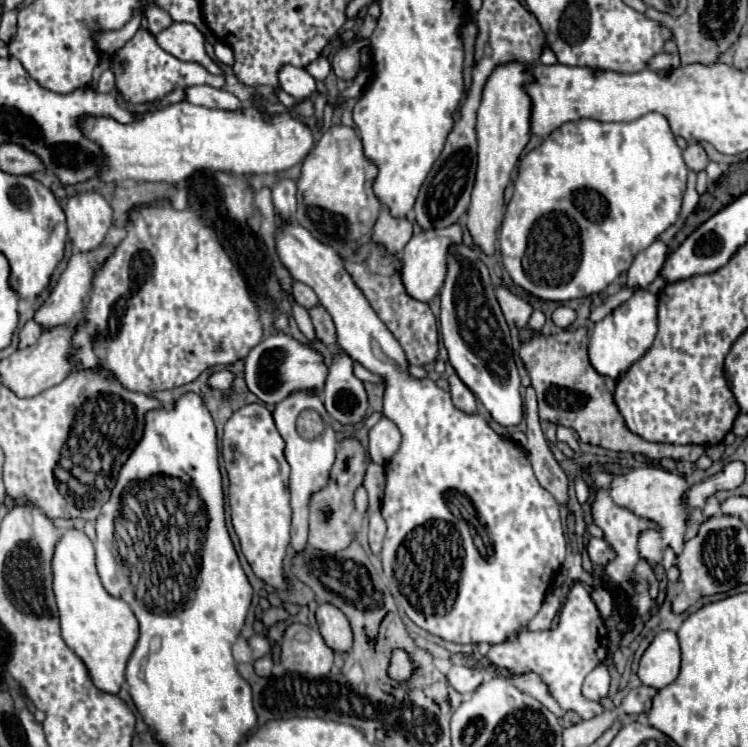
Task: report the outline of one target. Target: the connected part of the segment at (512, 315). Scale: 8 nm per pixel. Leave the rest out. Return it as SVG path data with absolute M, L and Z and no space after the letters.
M495 287L495 295L497 295L501 311L507 319L507 325L523 329L533 313L533 307L527 301L523 301L521 297L513 295L507 287Z

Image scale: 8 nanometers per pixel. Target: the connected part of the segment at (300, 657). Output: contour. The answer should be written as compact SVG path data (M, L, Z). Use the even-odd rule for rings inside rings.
M293 623L283 637L281 663L295 673L323 677L333 667L333 649L323 641L317 629Z

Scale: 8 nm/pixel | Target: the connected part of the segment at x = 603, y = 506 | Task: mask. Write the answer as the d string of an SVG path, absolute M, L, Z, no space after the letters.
M597 473L597 475L595 475L595 483L597 483L599 491L597 491L595 501L593 501L593 519L595 519L595 523L605 531L605 541L617 551L617 559L613 559L613 563L607 563L605 573L607 573L607 577L609 577L611 581L615 581L615 583L621 583L621 581L627 581L627 579L631 579L631 581L637 583L635 571L633 571L635 565L637 565L639 559L641 559L641 557L639 557L639 551L637 551L637 535L639 535L641 531L645 531L645 529L653 529L655 523L649 521L649 519L641 519L641 517L633 515L631 511L621 509L621 507L617 507L617 505L611 501L611 497L609 497L611 477L609 477L609 475Z

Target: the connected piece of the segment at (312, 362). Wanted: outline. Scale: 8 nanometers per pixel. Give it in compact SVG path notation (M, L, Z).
M281 333L269 335L257 347L253 347L253 351L247 355L247 359L245 359L245 383L247 383L249 391L253 395L257 395L267 405L277 405L289 393L299 391L299 389L315 387L315 391L317 391L317 351L307 347L307 345L301 345L297 339L293 339L289 335L281 335Z

